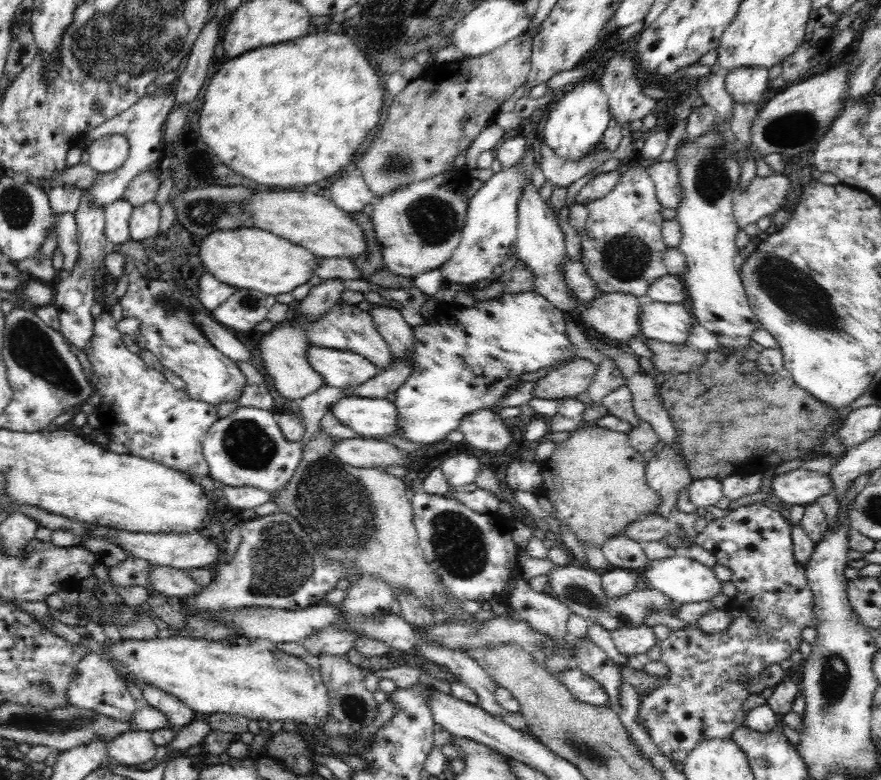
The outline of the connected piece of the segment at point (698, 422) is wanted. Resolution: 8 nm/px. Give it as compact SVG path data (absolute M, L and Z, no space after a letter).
M732 348L732 352L704 351L702 355L704 364L687 373L668 374L664 382L656 386L656 399L670 415L677 436L676 444L693 480L722 480L755 470L763 473L773 465L800 459L817 449L822 430L836 416L832 407L826 407L806 390L796 387L791 376L762 373L754 361L744 357L744 349Z

